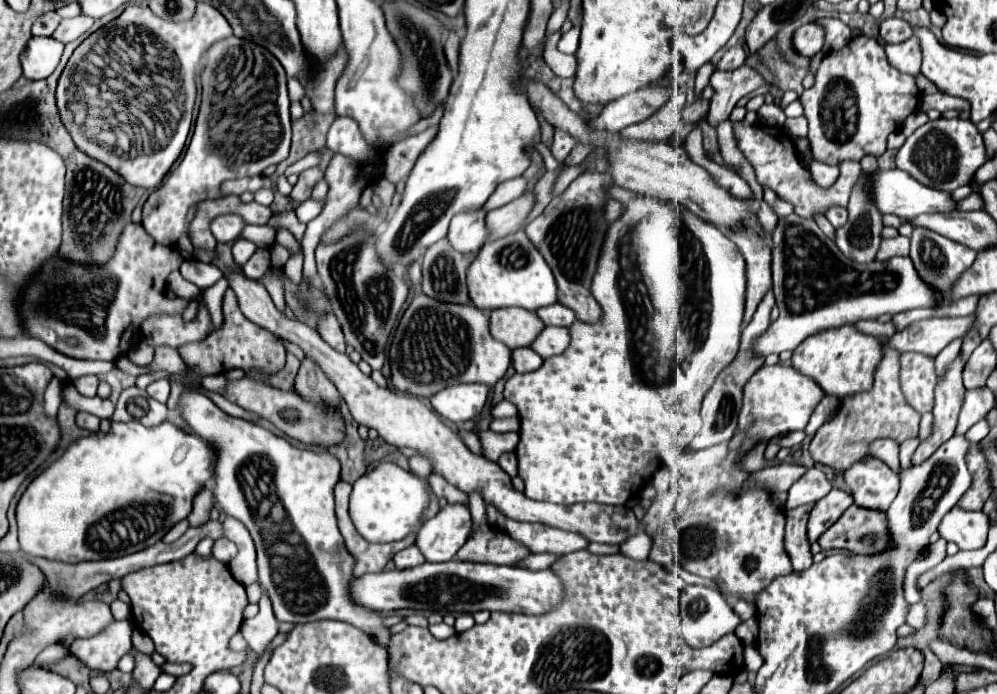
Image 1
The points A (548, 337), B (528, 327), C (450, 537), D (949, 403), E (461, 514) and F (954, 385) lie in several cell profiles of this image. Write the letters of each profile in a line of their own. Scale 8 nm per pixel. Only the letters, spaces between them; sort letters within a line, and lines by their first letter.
A
B
C E
D F

